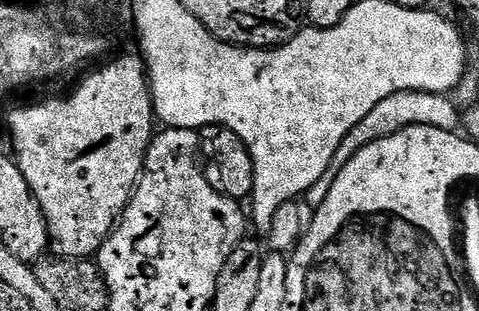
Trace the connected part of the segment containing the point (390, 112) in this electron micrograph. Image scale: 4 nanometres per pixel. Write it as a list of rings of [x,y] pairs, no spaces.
[[[407,90],[406,92],[394,92],[394,96],[386,96],[386,100],[374,104],[374,109],[363,120],[358,120],[358,124],[354,124],[350,132],[346,132],[346,137],[342,140],[342,144],[338,144],[338,152],[334,152],[334,160],[330,160],[326,172],[322,172],[322,177],[315,184],[310,184],[306,195],[309,207],[318,207],[322,204],[322,200],[326,200],[330,188],[334,185],[334,180],[338,180],[338,172],[342,172],[342,168],[346,168],[346,164],[350,164],[350,160],[354,160],[354,156],[358,156],[362,148],[366,148],[366,144],[374,144],[374,140],[394,136],[394,132],[402,132],[402,128],[411,126],[429,126],[455,131],[461,125],[462,114],[459,109],[456,111],[456,106],[450,99],[448,94]]]

